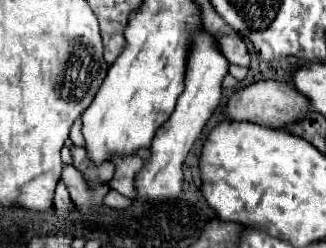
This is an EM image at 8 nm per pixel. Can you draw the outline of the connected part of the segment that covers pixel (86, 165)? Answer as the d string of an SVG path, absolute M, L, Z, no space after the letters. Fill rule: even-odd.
M71 147L73 167L91 183L91 185L107 185L113 177L113 163L107 161L103 165L93 165L89 159L85 159L83 147Z

